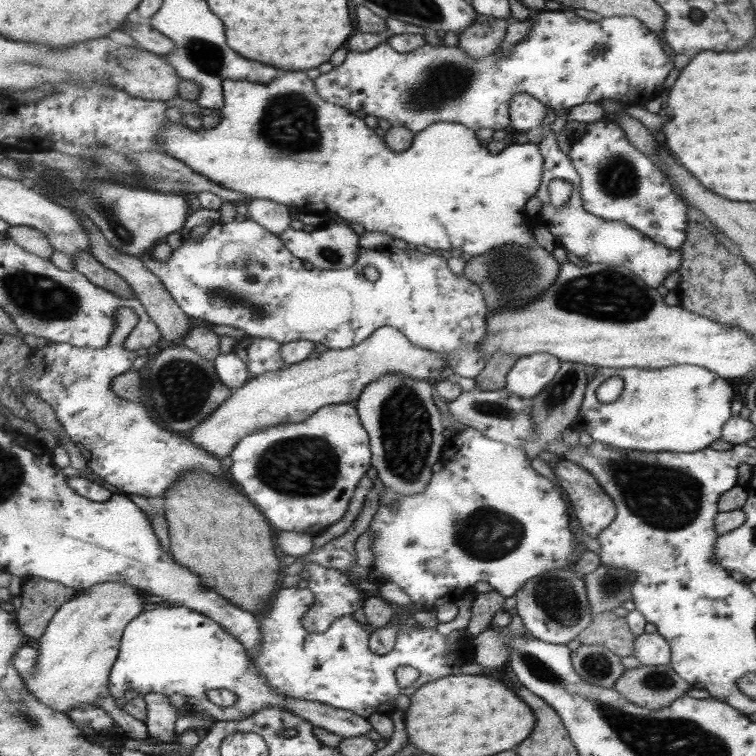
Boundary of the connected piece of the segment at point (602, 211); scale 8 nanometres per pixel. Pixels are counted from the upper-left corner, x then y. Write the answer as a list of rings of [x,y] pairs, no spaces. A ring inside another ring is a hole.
[[[604,118],[598,122],[588,123],[586,134],[571,140],[569,152],[575,170],[581,179],[581,198],[583,208],[604,220],[629,224],[654,243],[662,244],[666,249],[679,250],[686,239],[688,205],[681,196],[673,191],[673,186],[664,173],[625,136],[625,132],[612,119]]]

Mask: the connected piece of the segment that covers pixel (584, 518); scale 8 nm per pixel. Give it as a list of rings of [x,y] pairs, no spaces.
[[[558,460],[552,464],[552,469],[558,484],[566,490],[568,498],[570,498],[570,506],[572,506],[574,516],[578,518],[580,532],[584,532],[588,538],[597,539],[598,534],[608,528],[616,516],[616,507],[612,498],[606,494],[606,491],[594,480],[594,476],[586,468],[578,466],[570,460]]]

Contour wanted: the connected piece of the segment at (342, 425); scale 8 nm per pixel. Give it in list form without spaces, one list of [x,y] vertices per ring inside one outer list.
[[[344,403],[322,407],[304,422],[254,433],[238,443],[229,459],[233,460],[232,480],[244,488],[275,527],[286,532],[308,532],[316,537],[346,518],[358,485],[373,467],[373,450],[369,429],[363,424],[356,403]]]

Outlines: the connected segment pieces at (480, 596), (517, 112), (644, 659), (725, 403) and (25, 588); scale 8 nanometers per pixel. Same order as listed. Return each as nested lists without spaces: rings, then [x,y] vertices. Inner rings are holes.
[[[498,590],[492,592],[477,593],[472,604],[472,618],[467,626],[467,632],[471,632],[473,637],[477,637],[485,630],[488,630],[494,622],[494,615],[504,609],[506,596]]]
[[[520,92],[514,96],[510,112],[514,130],[519,133],[527,133],[532,128],[538,128],[544,124],[546,105],[542,101],[536,100],[534,96]]]
[[[658,632],[640,634],[634,639],[633,654],[643,666],[663,666],[671,663],[671,649]]]
[[[692,364],[654,370],[599,367],[598,376],[587,383],[575,426],[590,434],[594,441],[604,443],[610,448],[630,448],[630,450],[648,450],[648,452],[660,452],[660,450],[697,452],[710,447],[712,442],[721,438],[722,427],[732,416],[730,406],[734,400],[734,392],[726,380],[706,368],[692,366]],[[612,376],[620,376],[624,380],[623,391],[618,400],[604,404],[596,398],[596,388]]]
[[[41,576],[24,579],[21,594],[24,604],[16,615],[25,634],[41,639],[60,608],[79,593],[77,588]]]

